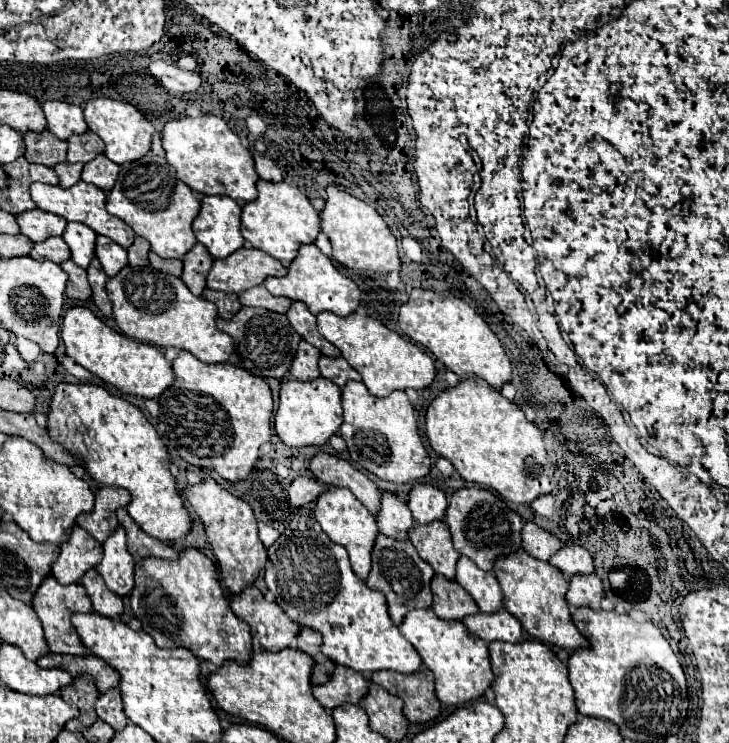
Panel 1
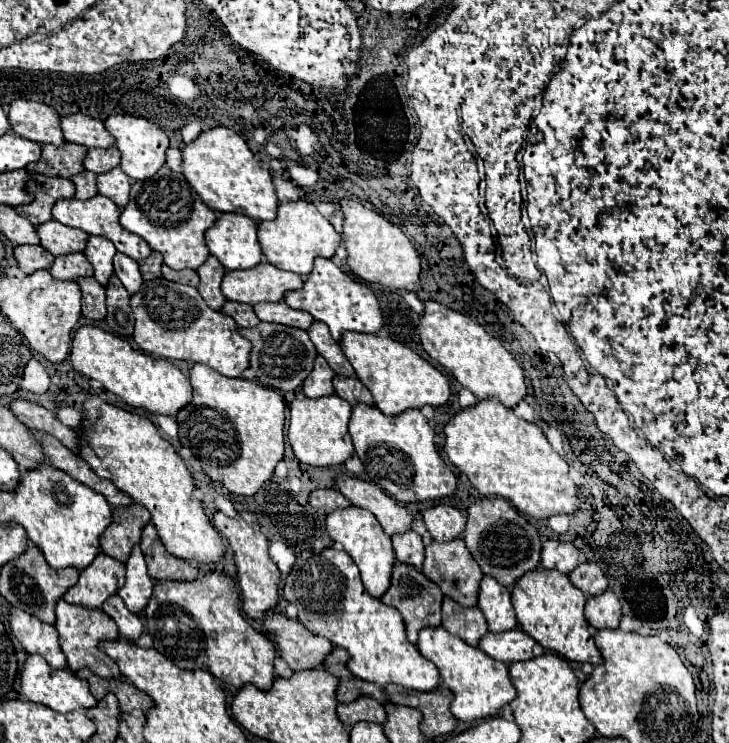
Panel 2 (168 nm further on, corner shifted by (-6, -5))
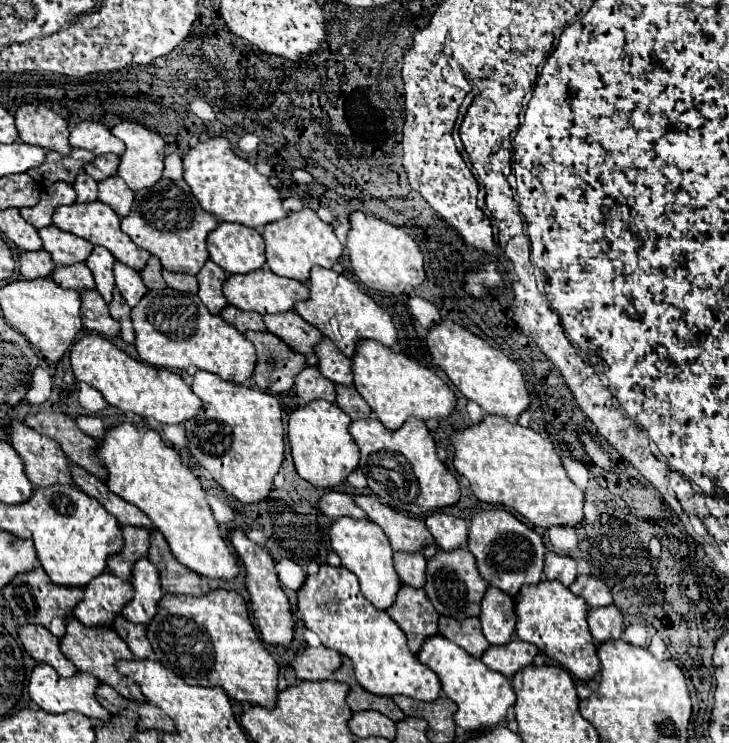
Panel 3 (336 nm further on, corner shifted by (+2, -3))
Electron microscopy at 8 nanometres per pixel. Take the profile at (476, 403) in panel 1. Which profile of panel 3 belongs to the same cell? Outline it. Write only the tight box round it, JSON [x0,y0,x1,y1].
[452,415,584,527]

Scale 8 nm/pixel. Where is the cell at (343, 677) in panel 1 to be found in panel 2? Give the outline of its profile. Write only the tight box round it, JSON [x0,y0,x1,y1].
[338,697,386,727]

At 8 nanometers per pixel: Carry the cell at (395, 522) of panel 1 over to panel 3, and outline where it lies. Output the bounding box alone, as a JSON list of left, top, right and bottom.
[394,553,426,589]

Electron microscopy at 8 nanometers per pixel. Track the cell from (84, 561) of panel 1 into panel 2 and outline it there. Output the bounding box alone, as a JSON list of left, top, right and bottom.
[64,553,124,607]

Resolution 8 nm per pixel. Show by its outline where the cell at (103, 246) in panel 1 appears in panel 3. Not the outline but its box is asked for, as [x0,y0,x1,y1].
[114,261,148,307]

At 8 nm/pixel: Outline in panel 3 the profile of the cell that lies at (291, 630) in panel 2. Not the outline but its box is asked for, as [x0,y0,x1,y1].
[294,645,342,681]

